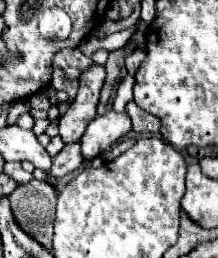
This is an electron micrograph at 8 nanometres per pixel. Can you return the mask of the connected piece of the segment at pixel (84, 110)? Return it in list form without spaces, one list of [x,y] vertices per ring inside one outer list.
[[[93,65],[81,75],[77,97],[73,99],[65,115],[59,117],[59,137],[63,139],[65,145],[77,143],[85,133],[89,121],[97,115],[99,91],[103,81],[105,81],[105,67],[99,65]]]

